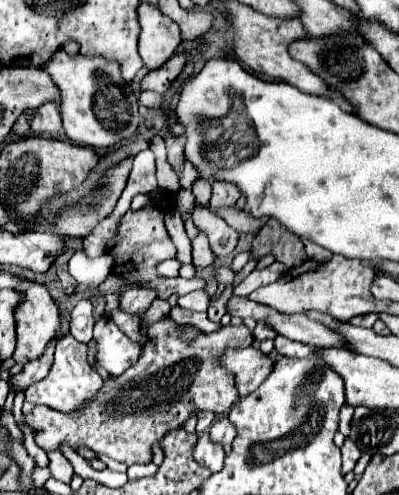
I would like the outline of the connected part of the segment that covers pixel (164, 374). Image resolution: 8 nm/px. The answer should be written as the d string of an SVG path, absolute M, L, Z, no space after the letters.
M164 317L162 321L148 327L148 337L152 339L148 347L144 347L140 359L136 365L132 365L128 371L124 371L120 377L110 377L104 381L98 397L88 401L84 409L76 409L72 413L60 413L56 409L48 409L42 405L36 405L30 413L22 413L24 425L28 425L34 433L34 441L44 451L60 451L62 445L76 447L88 447L98 455L106 455L110 459L122 461L126 465L132 463L150 463L152 461L152 445L160 443L166 433L172 429L184 427L184 423L192 415L200 415L206 411L212 411L216 415L222 415L224 411L230 411L234 401L238 399L234 377L226 369L222 369L216 363L216 357L222 355L228 347L250 347L254 337L246 327L222 327L216 333L200 333L196 341L184 343L176 335L176 323L170 317Z

